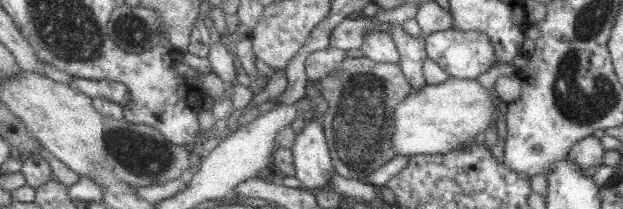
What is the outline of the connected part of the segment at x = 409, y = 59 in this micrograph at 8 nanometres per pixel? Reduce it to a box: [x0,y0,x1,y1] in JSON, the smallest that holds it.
[389,23,425,91]

